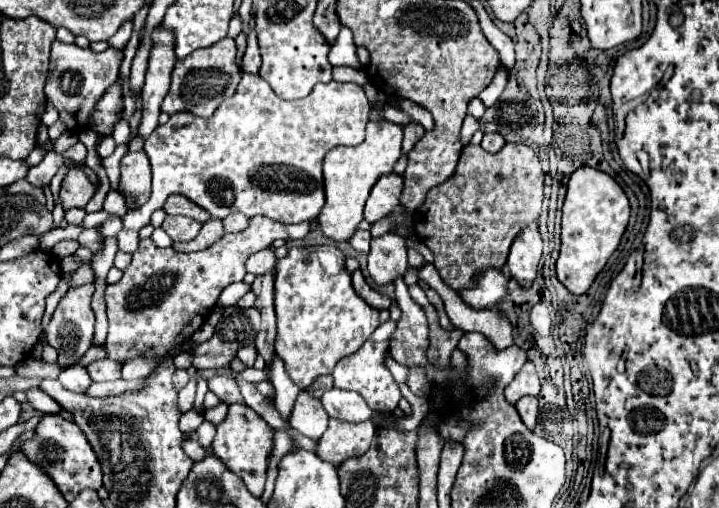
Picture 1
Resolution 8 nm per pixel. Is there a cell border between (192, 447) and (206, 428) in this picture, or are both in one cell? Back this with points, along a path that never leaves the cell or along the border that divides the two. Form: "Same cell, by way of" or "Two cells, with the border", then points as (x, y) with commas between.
Two cells, with the border (195, 432), (198, 438), (198, 443), (201, 443), (201, 446), (205, 449), (205, 452), (207, 452), (207, 454)

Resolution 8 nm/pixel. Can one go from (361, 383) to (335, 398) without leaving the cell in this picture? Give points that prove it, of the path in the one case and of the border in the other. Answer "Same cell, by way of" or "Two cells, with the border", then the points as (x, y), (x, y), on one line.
Two cells, with the border (334, 387), (359, 393), (368, 404), (368, 407), (381, 413)

